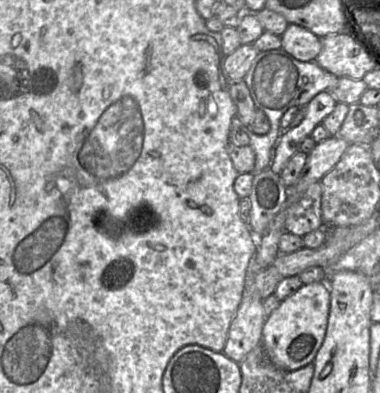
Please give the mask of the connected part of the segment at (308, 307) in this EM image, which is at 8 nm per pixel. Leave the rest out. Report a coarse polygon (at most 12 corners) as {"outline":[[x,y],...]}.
{"outline":[[327,282],[302,285],[266,318],[275,366],[313,362],[326,334]]}

